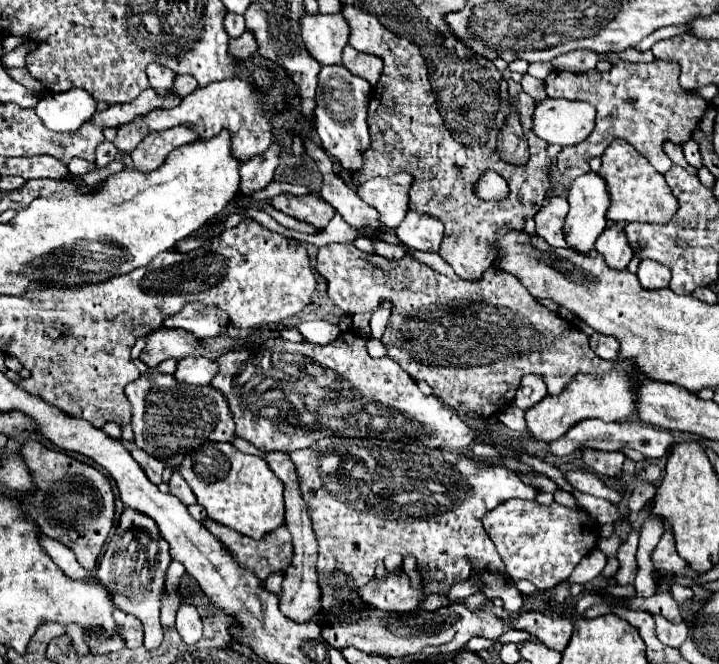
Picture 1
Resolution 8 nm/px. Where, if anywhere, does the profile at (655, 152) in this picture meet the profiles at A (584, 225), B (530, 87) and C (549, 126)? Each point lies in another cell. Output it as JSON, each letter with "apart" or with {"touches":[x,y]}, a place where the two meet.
{"A":{"touches":[583,174]},"B":{"touches":[545,89]},"C":{"touches":[585,102]}}

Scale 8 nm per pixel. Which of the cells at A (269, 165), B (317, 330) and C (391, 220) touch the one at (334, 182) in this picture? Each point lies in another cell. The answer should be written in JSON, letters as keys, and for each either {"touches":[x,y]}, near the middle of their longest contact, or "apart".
{"A":"apart","B":"apart","C":{"touches":[371,206]}}

